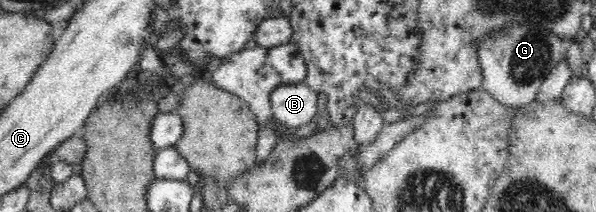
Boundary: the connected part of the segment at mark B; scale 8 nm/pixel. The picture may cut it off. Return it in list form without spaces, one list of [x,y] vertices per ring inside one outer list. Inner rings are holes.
[[[304,83],[279,84],[270,101],[277,125],[287,129],[309,124],[323,107],[321,96]]]

